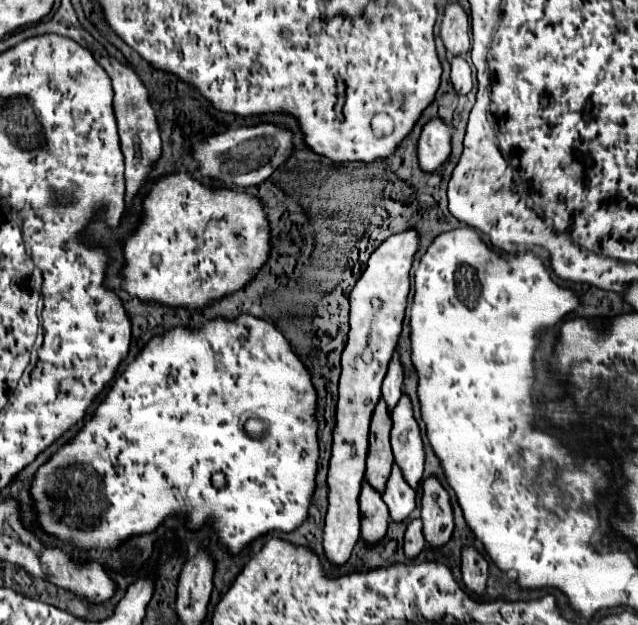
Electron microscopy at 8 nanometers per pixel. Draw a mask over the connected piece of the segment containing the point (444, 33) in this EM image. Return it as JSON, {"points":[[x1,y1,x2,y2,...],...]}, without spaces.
{"points":[[456,2,446,4,442,28,440,28,442,42,446,46,448,56,466,56,470,50,470,36,468,36,468,14]]}

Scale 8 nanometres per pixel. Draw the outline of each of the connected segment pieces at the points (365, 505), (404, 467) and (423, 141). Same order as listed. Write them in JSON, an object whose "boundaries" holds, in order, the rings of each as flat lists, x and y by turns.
{"boundaries":[[[366,484,362,486,360,492,360,518,362,518,362,540,368,546,376,546,388,530,390,516,388,508,382,502,380,492,372,492]],[[406,394,392,412,392,450,394,462,402,470,404,480,416,490,424,474,424,448,420,440,420,428,412,414,412,404]],[[430,120,420,134,418,140,418,162,420,170,434,172,438,170,450,156,450,132,442,120]]]}

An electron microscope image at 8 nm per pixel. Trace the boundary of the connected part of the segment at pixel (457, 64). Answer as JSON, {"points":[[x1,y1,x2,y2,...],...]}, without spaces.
{"points":[[452,58,452,72,450,72,450,80,452,86,456,90,456,94,466,96,472,90,472,76,470,76,470,66,464,58]]}

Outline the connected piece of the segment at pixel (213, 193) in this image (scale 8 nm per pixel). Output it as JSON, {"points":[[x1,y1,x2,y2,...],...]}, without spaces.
{"points":[[172,174,158,180,158,184,150,190,150,196,144,200,144,218,134,234,126,238,126,268,122,286,142,300,156,300,168,306,202,308,212,300,244,288,268,260,268,252,270,228,264,206,256,198,236,190,212,190,188,174]]}

